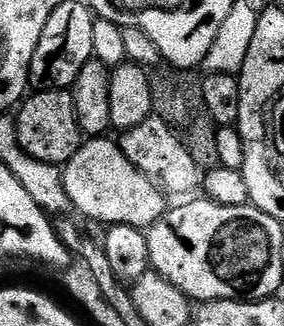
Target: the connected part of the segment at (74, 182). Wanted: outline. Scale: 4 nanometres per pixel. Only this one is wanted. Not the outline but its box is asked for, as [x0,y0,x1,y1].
[62,139,168,230]

